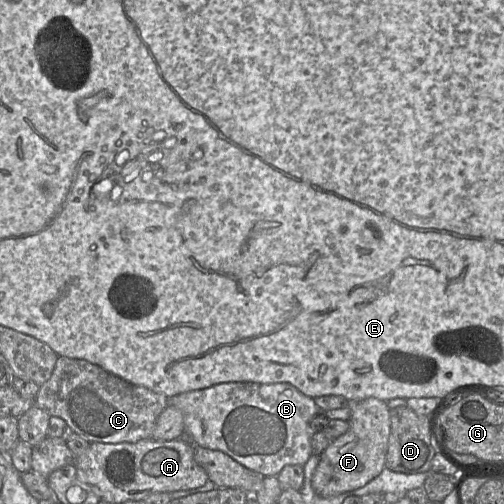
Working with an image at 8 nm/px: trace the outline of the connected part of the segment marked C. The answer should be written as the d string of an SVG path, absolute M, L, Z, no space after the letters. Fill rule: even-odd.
M59 356L48 381L39 387L35 405L63 419L89 443L136 443L151 439L156 421L169 398L146 387L131 384L86 360Z

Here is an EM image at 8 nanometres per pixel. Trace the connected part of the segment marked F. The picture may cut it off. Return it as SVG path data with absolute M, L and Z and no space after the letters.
M366 398L349 401L351 411L349 429L331 441L320 454L312 476L312 488L321 497L336 496L363 487L377 477L385 468L390 435L390 409L386 401Z

